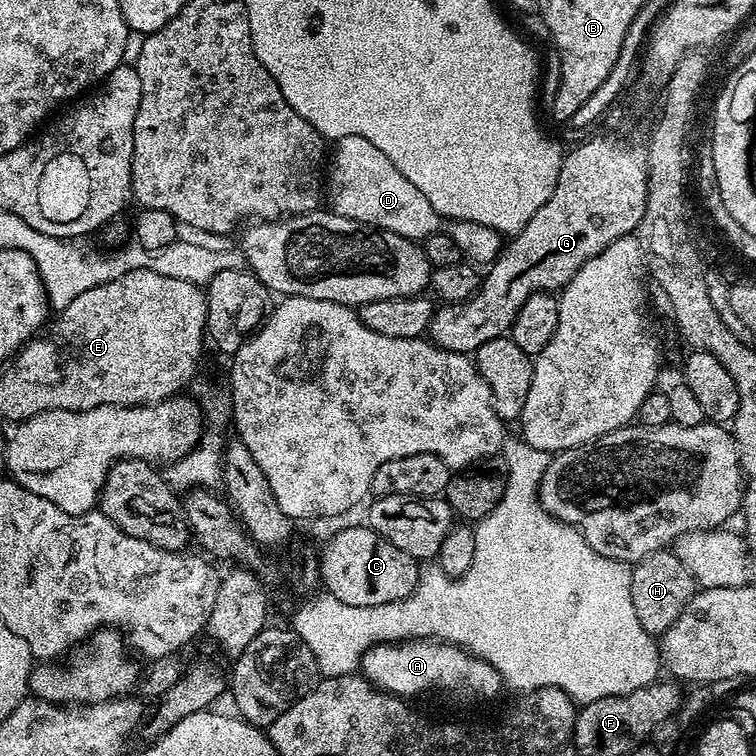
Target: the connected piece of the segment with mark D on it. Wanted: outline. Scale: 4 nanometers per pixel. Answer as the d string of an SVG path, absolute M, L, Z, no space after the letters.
M347 136L335 141L333 148L336 149L333 152L331 149L330 163L326 168L326 200L327 203L328 200L332 203L329 204L331 211L337 212L342 218L350 218L365 228L393 232L417 242L441 231L442 217L434 210L434 206L430 206L426 194L422 194L422 190L418 190L418 186L414 186L414 182L410 182L410 178L406 178L406 174L402 174L402 170L398 170L394 162L390 162L390 158L386 158L386 154L382 154L382 150L374 146L374 142L366 142L366 138L361 136Z

